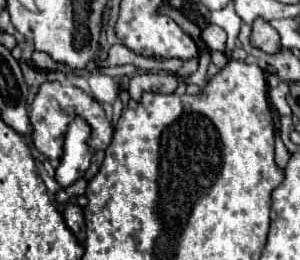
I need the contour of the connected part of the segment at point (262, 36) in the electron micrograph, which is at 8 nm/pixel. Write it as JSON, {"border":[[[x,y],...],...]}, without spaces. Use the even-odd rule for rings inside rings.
{"border":[[[258,17],[252,23],[252,45],[260,47],[266,53],[276,53],[280,47],[280,35],[268,21]]]}

